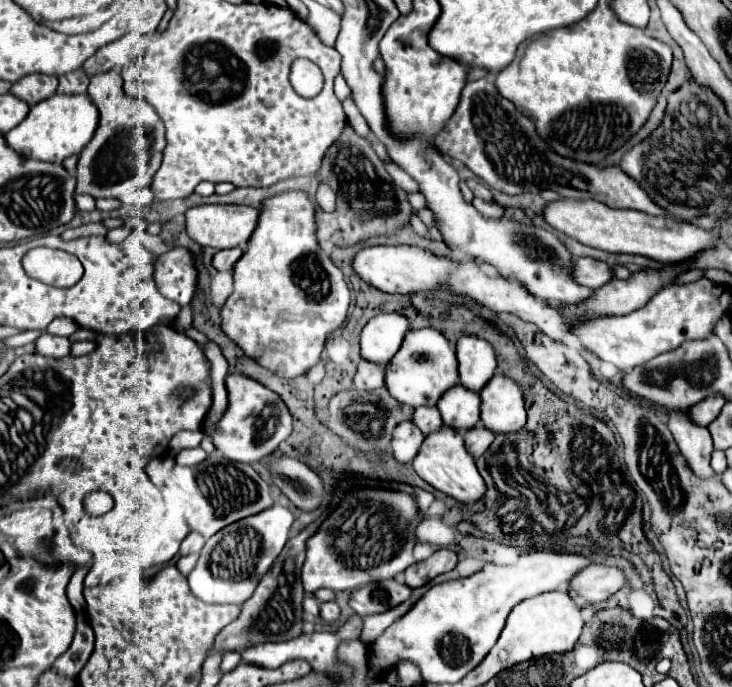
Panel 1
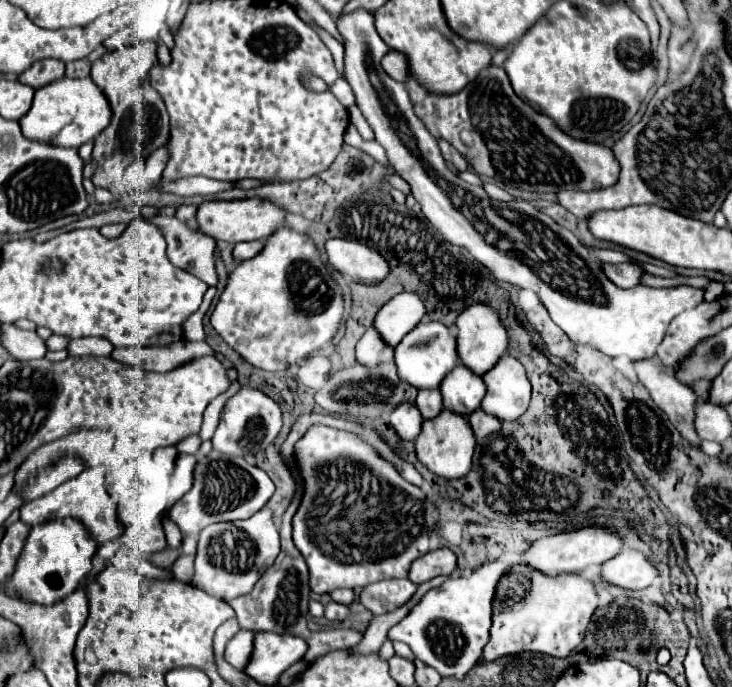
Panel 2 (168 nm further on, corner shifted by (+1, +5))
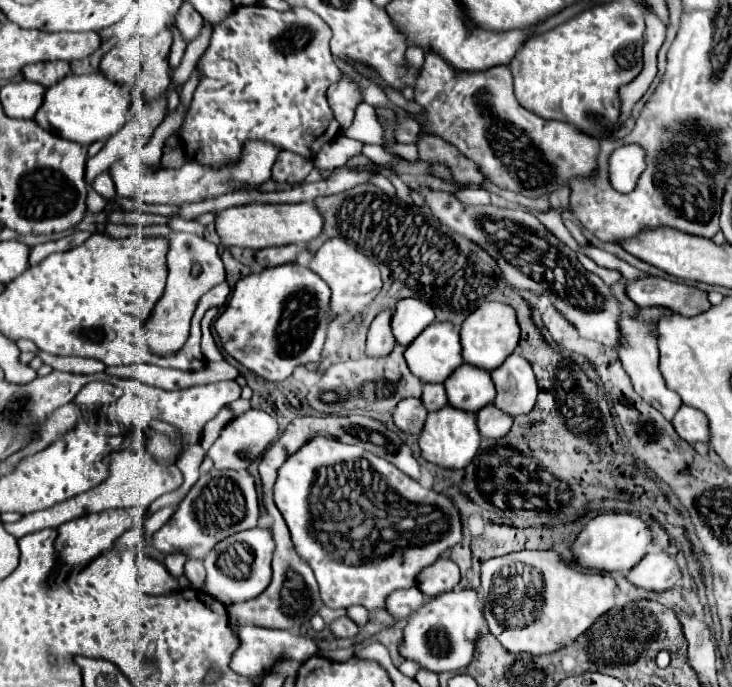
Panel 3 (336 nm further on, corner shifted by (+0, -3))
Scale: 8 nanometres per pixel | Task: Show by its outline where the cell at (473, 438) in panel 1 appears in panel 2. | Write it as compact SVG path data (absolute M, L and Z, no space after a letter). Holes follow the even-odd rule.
M477 408L473 414L469 414L469 424L477 438L485 438L501 430L501 420L497 420L497 416L489 416L483 408Z

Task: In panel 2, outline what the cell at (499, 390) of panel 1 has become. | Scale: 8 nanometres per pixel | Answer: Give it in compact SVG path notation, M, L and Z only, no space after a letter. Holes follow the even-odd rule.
M509 354L501 356L483 380L487 384L487 394L481 402L485 412L499 420L517 420L525 414L531 398L531 384L517 358Z

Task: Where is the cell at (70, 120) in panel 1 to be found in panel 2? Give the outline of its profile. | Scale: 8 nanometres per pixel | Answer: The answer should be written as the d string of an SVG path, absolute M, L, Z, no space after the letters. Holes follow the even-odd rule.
M67 78L55 80L35 90L35 100L29 112L19 120L21 130L31 140L51 142L53 146L73 146L93 140L111 122L111 106L103 90L91 78Z

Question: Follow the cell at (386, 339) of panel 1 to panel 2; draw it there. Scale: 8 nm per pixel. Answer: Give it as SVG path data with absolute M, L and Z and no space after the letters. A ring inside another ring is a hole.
M401 292L379 310L373 326L387 344L395 346L421 322L425 312L425 304L415 292Z

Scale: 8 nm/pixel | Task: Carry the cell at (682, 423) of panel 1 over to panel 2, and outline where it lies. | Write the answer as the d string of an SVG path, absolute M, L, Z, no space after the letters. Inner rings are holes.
M659 358L633 362L633 368L639 382L649 390L651 398L669 416L671 424L681 432L681 436L697 444L699 438L693 428L693 410L697 402L695 392L689 386L681 384L675 374L661 364Z

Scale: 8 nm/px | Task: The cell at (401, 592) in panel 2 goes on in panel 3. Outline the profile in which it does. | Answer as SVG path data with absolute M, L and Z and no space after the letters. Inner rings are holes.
M412 586L408 590L396 590L386 598L386 612L392 618L406 618L424 604L424 594Z

